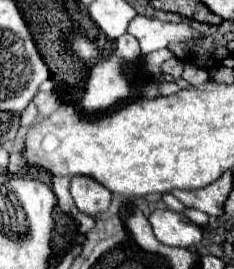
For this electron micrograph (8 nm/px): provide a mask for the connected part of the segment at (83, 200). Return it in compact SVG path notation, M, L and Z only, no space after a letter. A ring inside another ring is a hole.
M75 175L71 179L71 195L77 209L91 217L95 217L95 213L107 211L111 203L111 191L87 175Z

